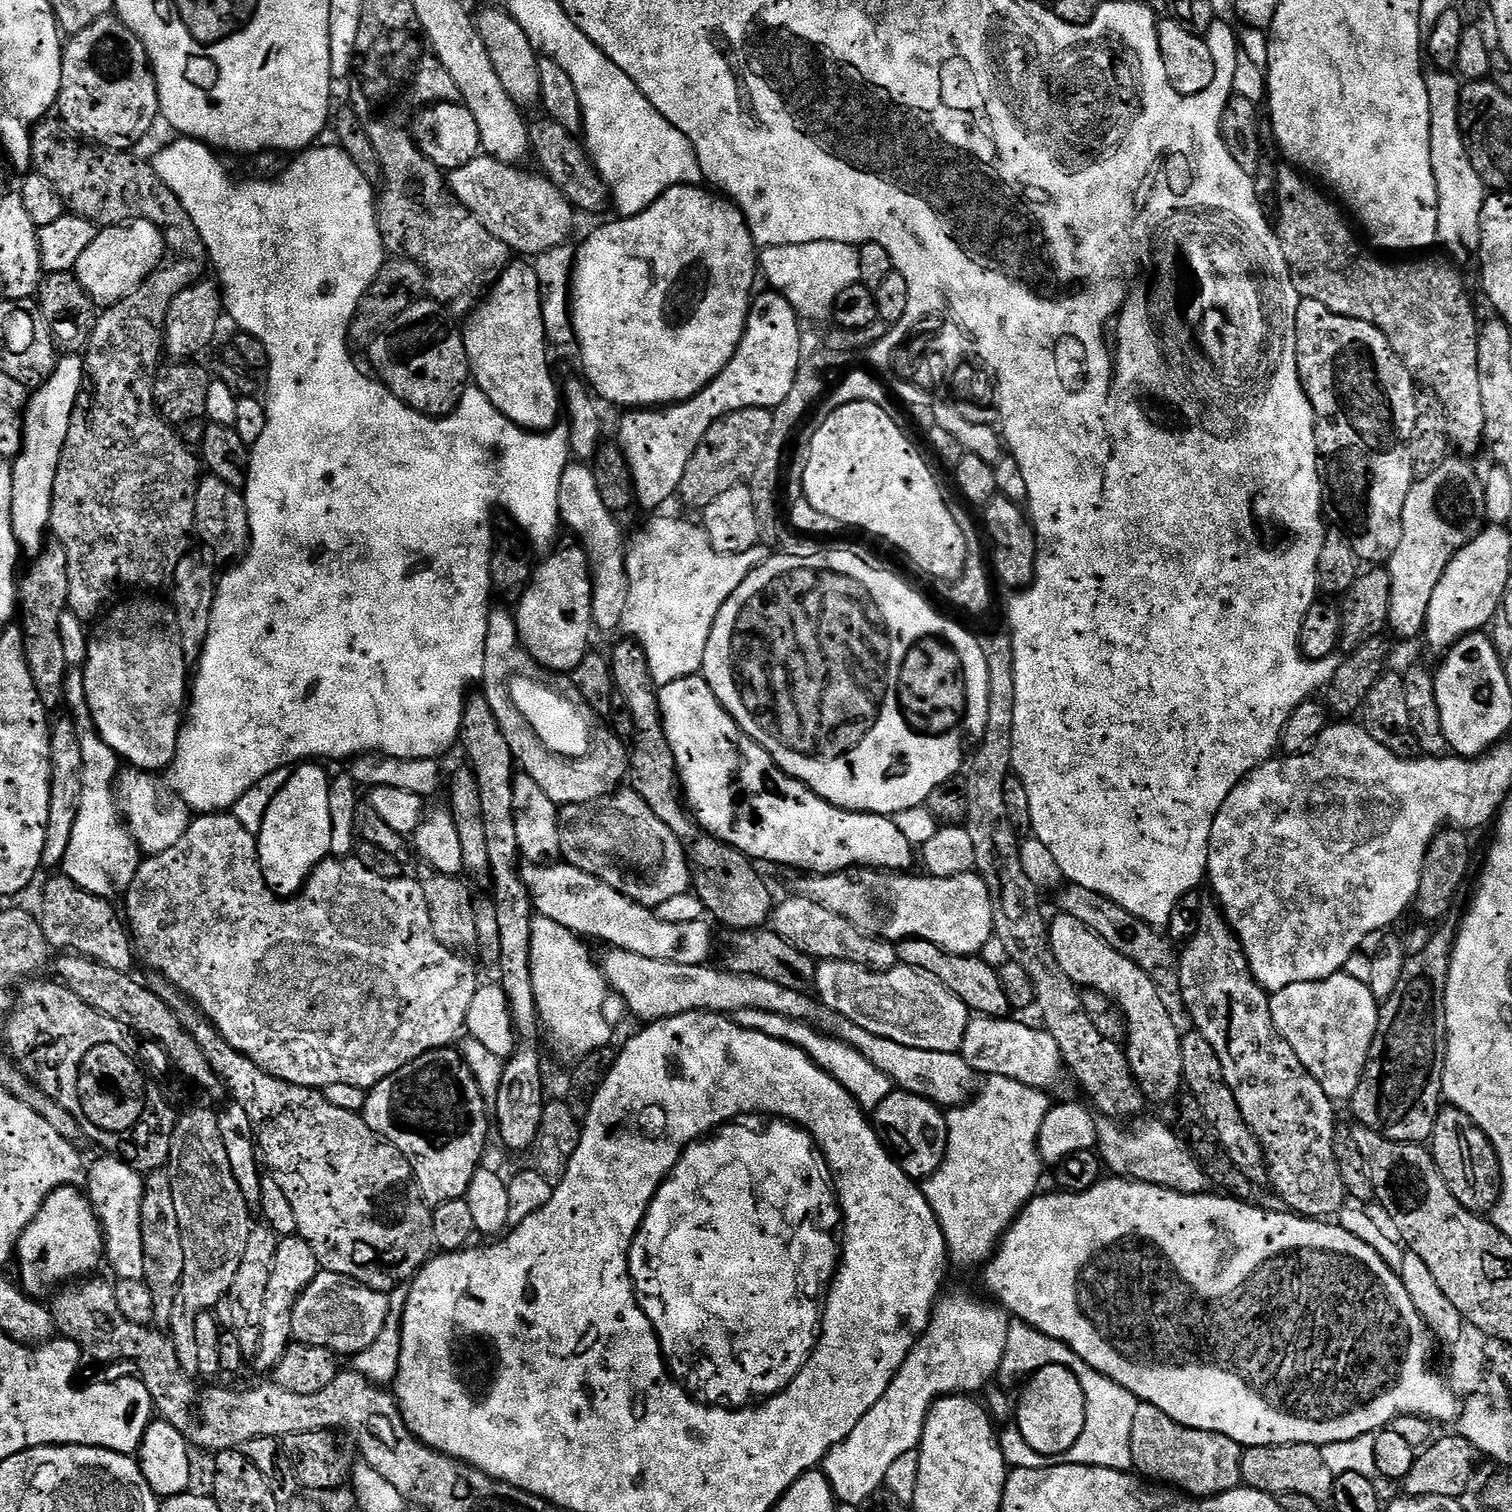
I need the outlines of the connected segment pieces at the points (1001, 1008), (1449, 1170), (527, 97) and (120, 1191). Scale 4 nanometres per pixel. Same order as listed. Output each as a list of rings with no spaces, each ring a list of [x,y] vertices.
[[[901,940],[896,944],[896,953],[900,964],[906,968],[913,968],[934,977],[946,990],[953,992],[968,1007],[969,1013],[976,1016],[991,1016],[1004,1018],[1013,1011],[1010,1002],[1006,1002],[1006,993],[1002,991],[999,971],[991,968],[986,961],[980,960],[979,955],[954,956],[945,954],[934,942],[925,940]]]
[[[1451,1106],[1441,1107],[1432,1131],[1430,1151],[1446,1186],[1450,1186],[1450,1194],[1454,1194],[1454,1198],[1458,1198],[1458,1202],[1462,1202],[1462,1206],[1466,1210],[1477,1214],[1491,1213],[1500,1197],[1500,1163],[1490,1138],[1486,1138],[1483,1130],[1477,1128],[1470,1117],[1462,1114],[1462,1110]]]
[[[493,6],[484,8],[475,17],[476,29],[480,31],[482,46],[486,46],[486,54],[490,54],[490,62],[494,65],[494,71],[498,79],[502,81],[502,90],[510,94],[510,98],[521,110],[537,107],[540,104],[542,94],[542,82],[538,78],[538,66],[541,57],[536,48],[530,42],[526,30],[511,16],[505,8]]]
[[[101,1156],[86,1170],[86,1194],[104,1229],[105,1257],[121,1280],[141,1280],[144,1273],[142,1254],[141,1206],[145,1177],[120,1157]]]

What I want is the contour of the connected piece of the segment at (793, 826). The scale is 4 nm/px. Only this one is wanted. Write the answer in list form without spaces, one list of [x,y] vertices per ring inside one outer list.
[[[703,675],[687,676],[678,678],[678,682],[670,682],[659,689],[660,713],[662,722],[666,730],[666,738],[670,742],[670,750],[674,750],[674,762],[676,772],[680,775],[680,787],[686,807],[694,817],[697,824],[704,829],[707,835],[718,838],[723,844],[729,844],[731,848],[736,848],[741,854],[751,858],[753,861],[765,860],[768,864],[785,864],[788,868],[801,868],[804,874],[827,874],[829,872],[844,872],[848,868],[863,866],[866,868],[878,868],[890,872],[903,872],[911,869],[913,841],[909,833],[903,827],[900,828],[891,816],[875,816],[872,812],[849,812],[847,808],[835,808],[830,802],[826,802],[818,794],[814,794],[800,780],[795,780],[793,776],[787,776],[774,762],[774,758],[758,742],[754,742],[734,722],[734,718],[718,702],[714,690],[704,681]]]

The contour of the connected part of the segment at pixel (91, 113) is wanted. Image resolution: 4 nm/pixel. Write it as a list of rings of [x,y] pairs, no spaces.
[[[115,15],[98,18],[94,26],[75,33],[72,40],[63,45],[62,82],[58,116],[65,129],[81,141],[114,152],[135,149],[135,144],[152,128],[152,123],[160,116],[160,103],[156,89],[156,75],[144,49],[144,44]]]

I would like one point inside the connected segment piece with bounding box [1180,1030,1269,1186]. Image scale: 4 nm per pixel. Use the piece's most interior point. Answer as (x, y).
(1202, 1071)

